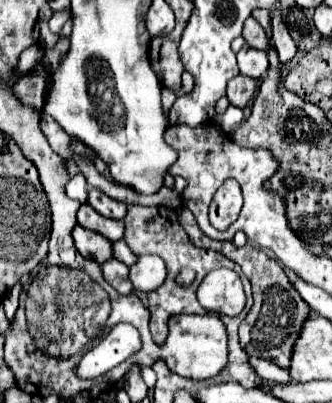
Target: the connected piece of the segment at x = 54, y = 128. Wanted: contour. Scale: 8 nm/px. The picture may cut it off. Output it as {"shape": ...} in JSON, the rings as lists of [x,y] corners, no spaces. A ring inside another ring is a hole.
{"shape":[[[47,113],[41,115],[41,131],[45,133],[51,149],[53,149],[57,155],[61,155],[61,157],[65,157],[65,159],[67,159],[67,155],[71,155],[71,153],[67,151],[67,149],[69,149],[69,135],[61,129],[61,125],[59,125],[55,119],[53,119],[51,115],[47,115]]]}

